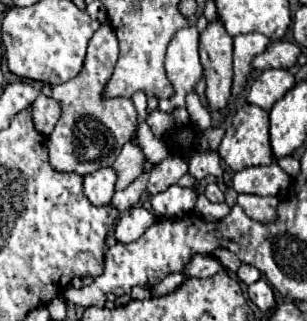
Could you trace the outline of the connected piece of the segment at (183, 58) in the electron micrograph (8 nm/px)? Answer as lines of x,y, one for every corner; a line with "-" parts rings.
196,27
180,29
170,41
166,51
166,75
174,85
174,95
168,101
160,101
158,109
172,113
186,105
186,95
192,93
196,83
202,79

